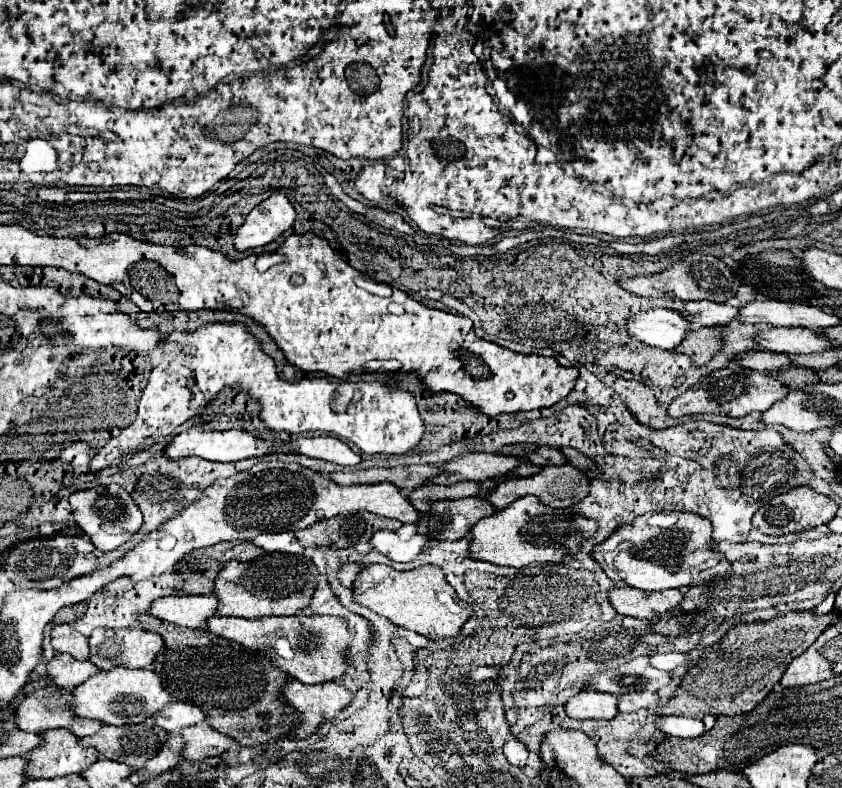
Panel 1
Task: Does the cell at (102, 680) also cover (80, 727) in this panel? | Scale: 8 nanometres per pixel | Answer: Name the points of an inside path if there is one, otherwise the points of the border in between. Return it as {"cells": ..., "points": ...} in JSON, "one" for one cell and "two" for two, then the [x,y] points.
{"cells":"two","points":[[72,690],[72,702],[70,702],[71,711],[75,712],[75,715],[78,715],[79,717],[95,720],[101,722],[104,725]]}

